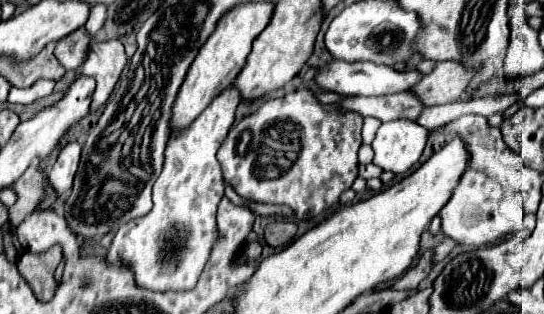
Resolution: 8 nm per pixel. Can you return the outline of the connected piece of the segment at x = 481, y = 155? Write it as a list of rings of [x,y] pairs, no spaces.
[[[462,115],[462,117],[456,119],[456,121],[450,121],[450,123],[446,123],[446,125],[440,125],[440,127],[436,127],[436,129],[430,129],[430,135],[436,135],[436,133],[458,135],[458,137],[462,137],[462,139],[466,141],[468,155],[470,155],[468,167],[486,171],[486,175],[490,175],[490,177],[494,177],[494,179],[506,179],[506,187],[512,187],[512,189],[520,189],[520,187],[522,187],[520,173],[522,173],[522,167],[524,167],[524,165],[522,165],[520,155],[516,155],[516,153],[510,151],[510,147],[502,141],[500,129],[490,127],[486,117],[482,117],[482,115]]]

